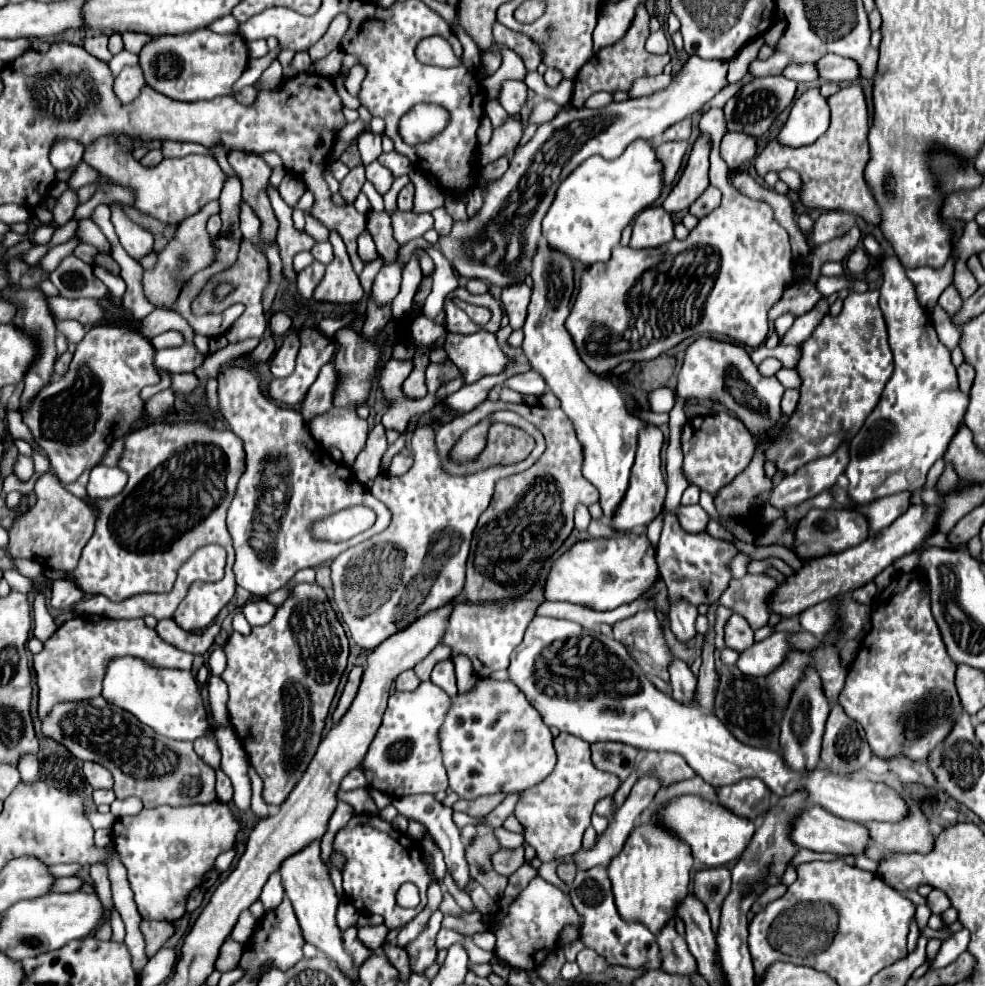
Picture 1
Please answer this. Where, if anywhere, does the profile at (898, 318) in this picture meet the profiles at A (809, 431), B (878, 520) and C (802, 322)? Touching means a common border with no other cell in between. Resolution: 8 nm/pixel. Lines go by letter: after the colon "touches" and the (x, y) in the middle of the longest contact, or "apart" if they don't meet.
A: touches (892, 363)
B: touches (886, 496)
C: apart

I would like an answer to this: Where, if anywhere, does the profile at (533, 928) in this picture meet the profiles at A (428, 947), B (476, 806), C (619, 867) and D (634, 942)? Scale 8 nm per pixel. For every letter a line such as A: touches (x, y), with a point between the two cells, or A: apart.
A: apart
B: apart
C: apart
D: touches (576, 911)

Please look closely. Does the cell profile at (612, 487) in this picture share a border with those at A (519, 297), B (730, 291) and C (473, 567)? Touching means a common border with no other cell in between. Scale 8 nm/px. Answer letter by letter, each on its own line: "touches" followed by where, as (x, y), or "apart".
A: touches (527, 308)
B: touches (576, 348)
C: touches (582, 453)

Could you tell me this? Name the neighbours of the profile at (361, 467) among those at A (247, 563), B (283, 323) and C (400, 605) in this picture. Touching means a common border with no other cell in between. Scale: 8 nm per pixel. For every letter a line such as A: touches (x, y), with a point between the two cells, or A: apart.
A: touches (357, 479)
B: apart
C: touches (374, 478)

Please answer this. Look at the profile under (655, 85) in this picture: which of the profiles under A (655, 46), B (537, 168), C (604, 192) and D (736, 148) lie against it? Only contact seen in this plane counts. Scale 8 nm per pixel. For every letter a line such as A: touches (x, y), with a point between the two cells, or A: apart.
A: apart
B: touches (653, 93)
C: apart
D: apart

